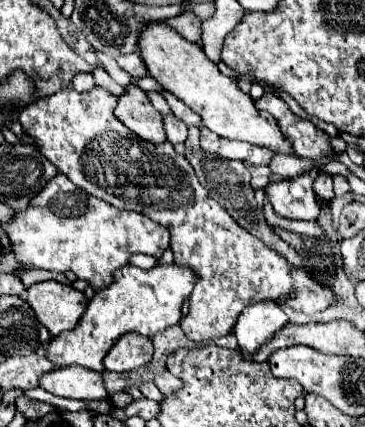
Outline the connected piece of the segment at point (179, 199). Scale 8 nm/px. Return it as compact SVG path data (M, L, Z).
M64 88L26 106L20 112L20 124L24 134L34 138L38 152L78 188L116 208L142 212L170 230L174 262L186 264L198 274L190 296L190 312L180 320L190 340L204 342L230 334L240 312L260 300L274 300L304 314L320 312L334 300L332 288L318 284L302 268L288 268L282 254L236 224L210 198L190 162L182 154L176 154L170 142L156 146L128 130L114 116L116 104L118 96L104 88L82 94L74 88Z

